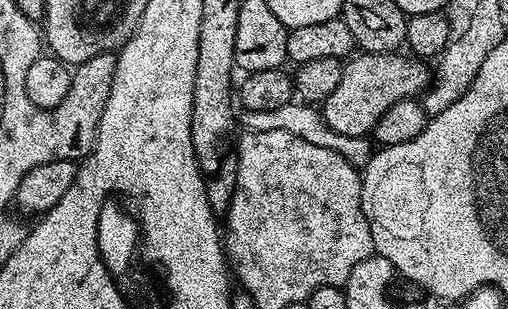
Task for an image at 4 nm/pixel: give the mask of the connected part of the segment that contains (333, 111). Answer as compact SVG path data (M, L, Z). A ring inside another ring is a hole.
M396 51L393 53L360 52L352 56L344 64L341 83L337 83L335 90L321 102L321 112L328 127L341 135L367 137L374 130L377 119L381 119L381 115L385 115L385 111L389 111L393 103L418 98L423 90L432 84L432 70L427 70L422 60L412 59L410 56L402 57L403 55L402 52Z

